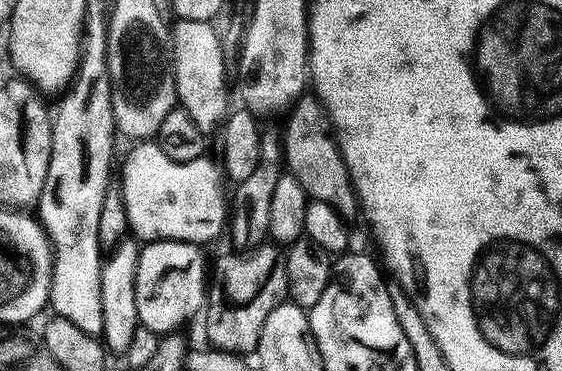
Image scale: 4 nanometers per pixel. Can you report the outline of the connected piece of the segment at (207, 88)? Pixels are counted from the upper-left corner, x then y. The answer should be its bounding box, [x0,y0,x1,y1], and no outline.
[171,21,229,135]

